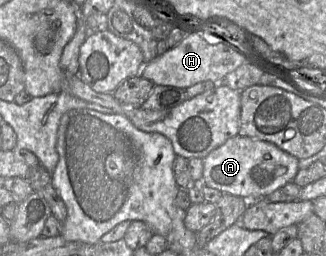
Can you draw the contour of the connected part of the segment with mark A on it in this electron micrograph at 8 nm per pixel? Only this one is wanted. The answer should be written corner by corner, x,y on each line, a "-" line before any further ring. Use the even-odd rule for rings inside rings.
237,135
203,158
203,181
223,194
242,197
248,201
265,199
269,194
293,182
299,159
275,144

